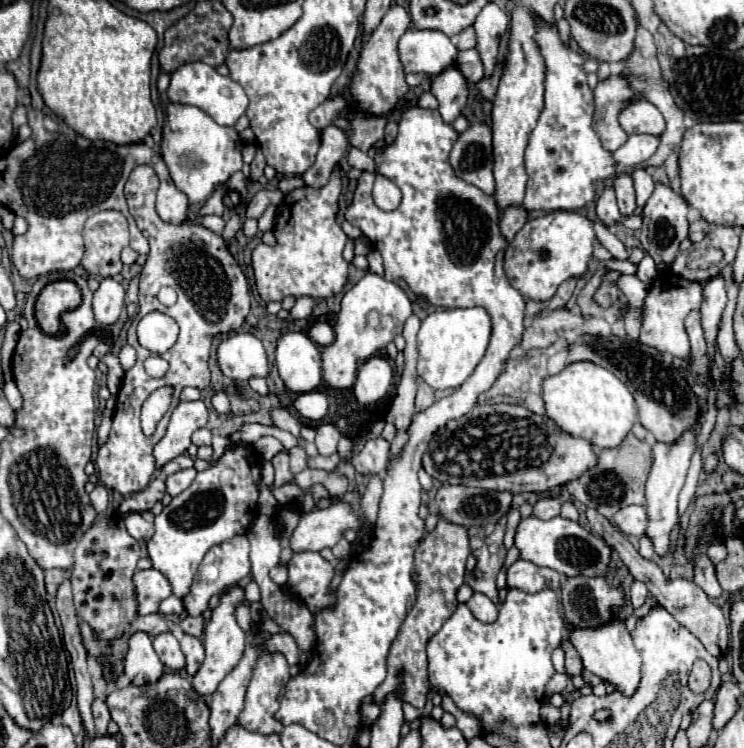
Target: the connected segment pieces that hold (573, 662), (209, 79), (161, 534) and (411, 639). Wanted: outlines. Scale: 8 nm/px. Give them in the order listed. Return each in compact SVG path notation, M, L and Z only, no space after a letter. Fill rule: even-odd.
M563 639L561 649L565 651L565 669L567 669L567 675L569 675L569 677L581 675L581 665L583 665L583 663L581 663L579 653L575 651L575 647L571 647L571 641L569 641L569 639Z
M185 63L171 75L171 85L167 89L169 101L183 103L183 105L195 105L203 109L215 123L219 125L233 125L241 115L247 111L247 95L239 83L235 83L231 77L219 75L211 65L205 63Z
M227 447L225 453L217 459L217 463L201 473L197 473L195 481L155 517L155 535L147 541L147 551L153 561L153 567L159 569L173 585L173 593L183 597L189 593L193 583L193 575L203 561L203 555L209 547L223 543L235 535L243 535L257 515L257 497L259 497L259 477L261 477L261 457L251 447Z
M439 519L437 527L419 543L415 551L415 579L419 583L419 595L413 609L407 613L399 635L393 639L389 655L387 655L387 677L375 689L373 699L381 701L387 693L399 691L399 699L411 703L417 709L425 707L429 681L427 681L427 655L425 645L431 635L435 635L441 625L453 615L457 607L455 593L463 585L465 561L471 555L467 529L455 523L447 523L447 519Z

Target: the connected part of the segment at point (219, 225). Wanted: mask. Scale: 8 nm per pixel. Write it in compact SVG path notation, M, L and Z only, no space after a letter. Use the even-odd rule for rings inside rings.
M209 215L209 217L201 217L201 225L207 227L209 231L215 231L215 233L221 233L223 227L225 227L225 221L221 217L215 217L215 215Z

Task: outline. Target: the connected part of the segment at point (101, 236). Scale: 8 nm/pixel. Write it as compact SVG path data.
M99 211L83 227L85 255L81 267L97 279L121 273L121 251L129 245L127 219L119 211Z

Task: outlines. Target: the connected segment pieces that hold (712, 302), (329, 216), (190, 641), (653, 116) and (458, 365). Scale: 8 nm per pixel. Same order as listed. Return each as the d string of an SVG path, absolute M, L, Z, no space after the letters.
M717 275L715 279L709 279L703 285L703 305L701 305L701 325L705 331L711 363L713 363L713 345L717 337L717 323L721 319L725 305L727 305L727 287L723 277Z
M335 167L331 179L325 187L297 187L289 191L275 217L275 245L259 243L253 249L253 269L257 293L265 303L283 301L283 297L293 295L295 299L311 295L313 299L335 297L347 283L349 263L343 259L343 247L347 235L337 225L339 195L341 195L341 169Z
M183 635L181 651L185 653L185 659L187 659L185 671L187 671L187 675L193 677L195 671L199 671L199 667L203 663L203 641L197 637L191 637L191 635Z
M647 99L635 101L625 111L621 111L619 123L627 133L645 133L645 135L661 137L665 131L663 115Z
M483 307L445 309L445 311L429 313L421 321L421 329L417 335L417 343L419 343L417 375L431 389L461 387L463 381L471 375L471 371L475 371L477 363L483 359L491 331L493 331L493 323Z

